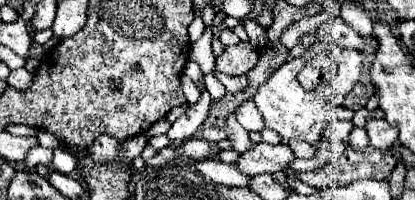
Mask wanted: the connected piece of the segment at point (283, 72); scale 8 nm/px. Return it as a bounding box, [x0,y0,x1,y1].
[253,43,359,147]

